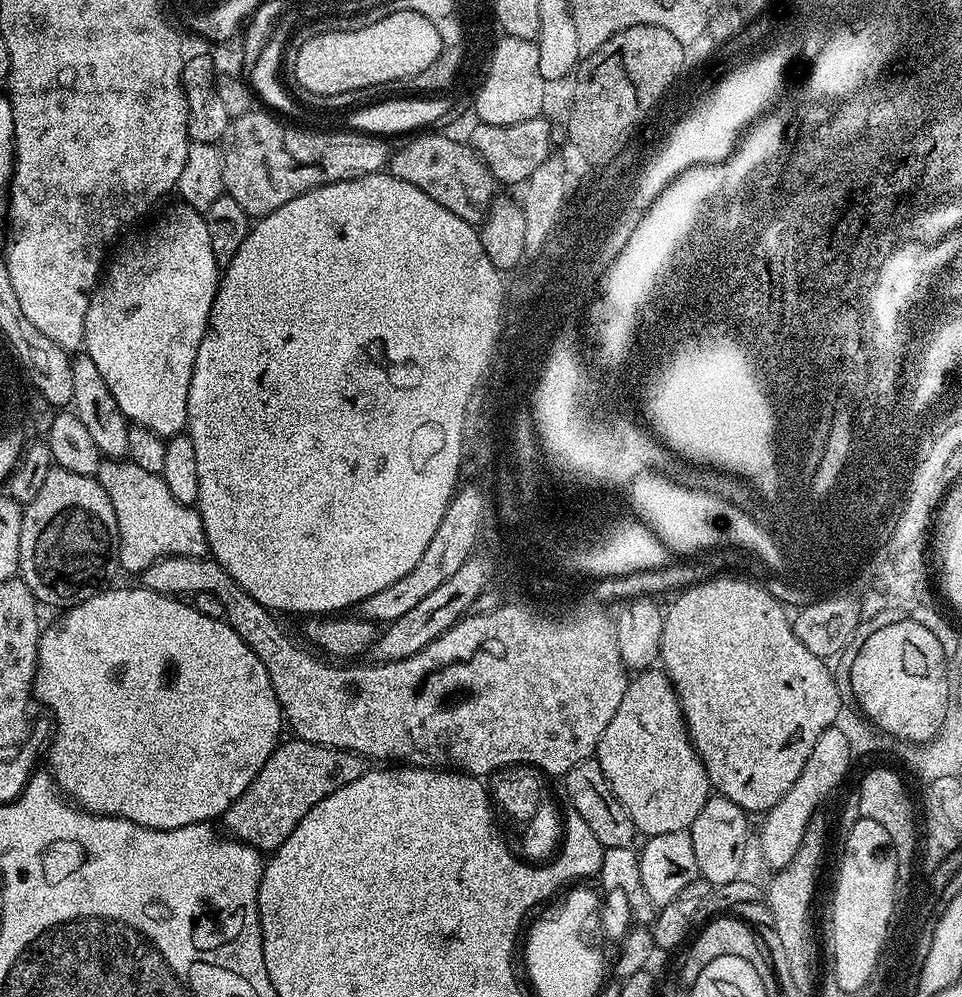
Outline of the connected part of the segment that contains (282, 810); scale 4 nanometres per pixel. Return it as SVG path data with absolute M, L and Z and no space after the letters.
M299 738L291 739L277 745L253 784L228 807L222 817L222 823L228 827L229 837L245 841L260 852L275 851L318 801L354 782L366 770L365 759L356 753L324 747Z

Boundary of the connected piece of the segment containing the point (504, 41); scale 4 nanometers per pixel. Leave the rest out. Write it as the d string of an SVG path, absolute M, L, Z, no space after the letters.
M504 36L497 42L496 47L498 51L494 57L496 57L497 66L492 69L487 84L479 85L475 89L475 119L481 124L510 126L541 115L545 111L543 108L546 81L540 73L539 47L533 41L514 38L513 36Z

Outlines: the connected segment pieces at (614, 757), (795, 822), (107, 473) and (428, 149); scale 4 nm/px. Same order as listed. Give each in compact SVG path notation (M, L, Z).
M656 666L629 679L626 694L622 694L622 702L598 742L594 759L602 766L602 774L606 774L618 802L626 806L637 833L645 837L691 829L710 795L708 775L688 734L676 688Z
M830 727L814 742L814 750L810 750L810 758L806 758L806 766L802 766L802 774L798 774L798 782L786 790L786 794L763 817L764 825L760 828L760 852L772 870L785 868L794 858L798 846L804 841L804 835L812 821L817 819L820 803L839 786L854 761L850 742L846 740L842 730Z
M127 458L101 459L95 474L96 481L106 490L110 506L114 506L114 518L118 518L119 567L143 570L164 556L209 555L206 534L199 512L191 504L178 502L159 472L142 470L142 466Z
M422 134L413 135L409 144L391 153L391 175L402 182L410 182L410 186L418 186L422 194L430 194L430 198L434 198L445 212L458 214L460 220L480 221L487 216L497 199L498 181L471 143L464 141L463 144L448 136L418 135Z

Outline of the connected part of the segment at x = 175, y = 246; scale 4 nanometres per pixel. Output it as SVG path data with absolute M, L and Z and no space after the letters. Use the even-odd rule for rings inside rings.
M177 203L177 208L172 208L152 228L149 236L140 236L133 244L128 244L116 260L109 259L106 267L95 288L92 289L88 298L88 309L86 310L86 326L84 327L83 351L87 352L90 358L94 358L94 366L102 373L108 392L114 394L114 402L118 402L118 410L128 422L133 425L150 430L155 436L167 438L181 435L188 426L188 395L190 394L190 378L192 367L198 356L198 346L208 328L210 310L214 306L216 291L220 289L220 278L222 269L214 258L214 249L210 246L210 230L204 220L204 213L192 208L188 204Z

